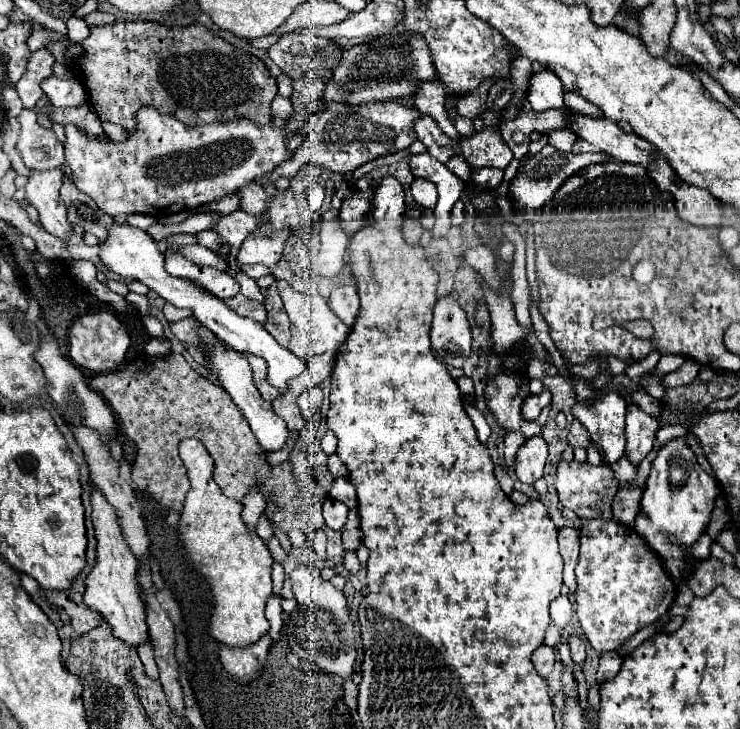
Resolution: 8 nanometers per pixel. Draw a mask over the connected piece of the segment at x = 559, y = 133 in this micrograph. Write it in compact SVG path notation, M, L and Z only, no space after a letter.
M552 130L552 132L548 132L548 142L558 150L570 152L576 142L576 136L570 130Z

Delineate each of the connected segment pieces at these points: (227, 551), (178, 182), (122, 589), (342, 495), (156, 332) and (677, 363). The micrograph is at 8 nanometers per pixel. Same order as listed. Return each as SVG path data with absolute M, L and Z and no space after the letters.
M184 438L180 442L180 458L188 468L190 490L184 500L180 516L180 534L188 560L210 580L214 594L214 616L210 620L210 634L218 642L228 646L250 646L270 624L264 614L268 596L272 594L272 556L264 540L242 522L244 504L236 502L220 492L214 482L214 460L206 452L204 444L196 438Z
M150 106L140 108L136 118L138 118L138 130L130 134L130 138L124 144L114 144L110 140L108 142L94 140L82 134L72 124L64 126L66 160L68 160L68 166L72 168L76 188L86 192L98 204L100 210L108 212L114 218L124 218L134 212L160 218L166 214L176 214L182 210L192 210L192 208L210 204L224 196L232 196L244 184L264 176L266 172L276 168L280 162L290 158L290 152L286 150L284 130L276 126L274 120L264 128L256 128L252 120L190 128L182 124L180 120L172 116L164 116L156 108L150 108Z
M92 486L90 494L92 502L92 520L94 520L94 530L96 530L96 566L86 578L86 592L84 592L84 602L100 612L106 622L112 626L114 636L128 642L130 646L138 646L140 642L148 640L148 628L144 620L144 602L136 594L136 566L138 560L132 556L132 550L128 544L124 544L124 534L120 528L120 518L116 516L116 508L112 504L106 504L102 492Z
M334 478L328 496L334 500L342 500L350 510L357 506L356 490L348 478Z
M146 314L146 316L142 316L140 320L142 320L142 324L144 324L144 328L148 330L150 336L164 336L164 332L162 332L162 324L160 324L158 318L154 318L152 314Z
M666 354L666 356L660 358L660 362L658 362L658 366L656 366L656 374L658 374L658 376L660 376L660 374L668 374L668 372L672 372L674 368L680 368L682 364L684 364L684 358L682 358L682 356Z

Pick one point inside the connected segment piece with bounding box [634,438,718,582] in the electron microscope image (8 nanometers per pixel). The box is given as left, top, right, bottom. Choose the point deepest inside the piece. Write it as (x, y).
(679, 496)

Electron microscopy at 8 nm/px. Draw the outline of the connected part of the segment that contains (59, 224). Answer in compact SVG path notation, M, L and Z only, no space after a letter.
M61 167L44 172L30 170L26 184L26 200L38 210L44 230L58 238L66 238L70 228L70 222L66 220L66 206L58 196L64 182L63 174Z

